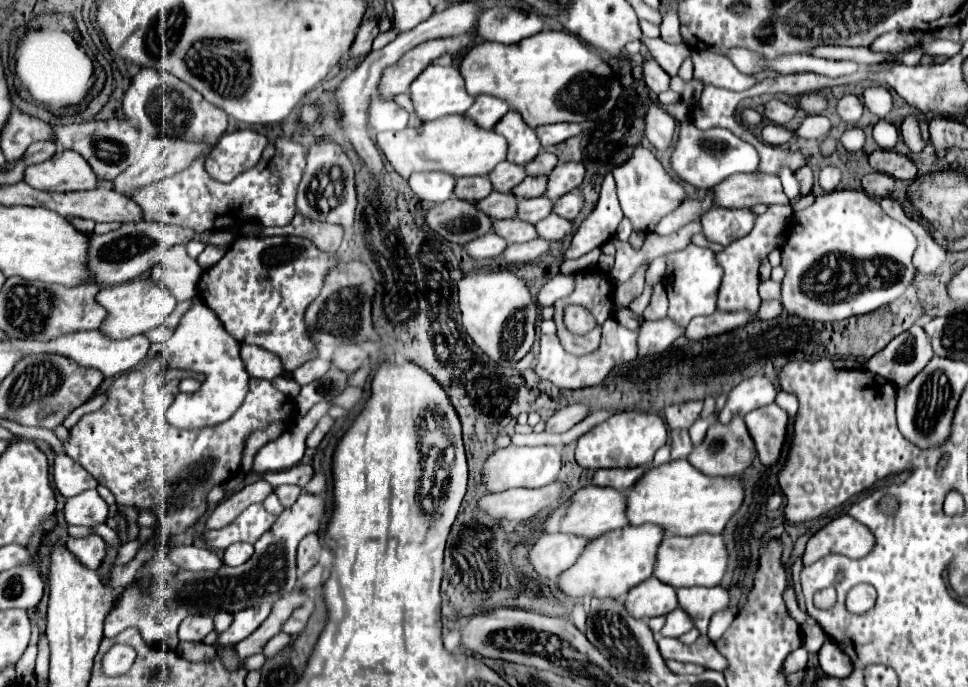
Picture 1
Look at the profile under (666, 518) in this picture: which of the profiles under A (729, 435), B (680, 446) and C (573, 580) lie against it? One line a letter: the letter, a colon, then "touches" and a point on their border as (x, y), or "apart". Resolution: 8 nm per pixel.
A: touches (709, 475)
B: touches (679, 458)
C: touches (649, 523)

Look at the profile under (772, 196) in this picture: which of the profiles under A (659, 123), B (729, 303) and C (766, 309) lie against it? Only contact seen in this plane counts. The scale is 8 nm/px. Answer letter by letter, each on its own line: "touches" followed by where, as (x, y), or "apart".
A: apart
B: touches (778, 204)
C: apart

